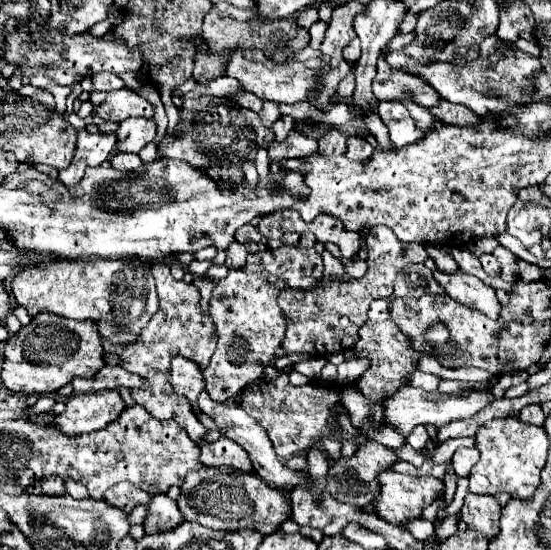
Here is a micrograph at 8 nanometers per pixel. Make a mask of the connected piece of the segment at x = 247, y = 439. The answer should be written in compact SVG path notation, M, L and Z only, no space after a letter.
M206 390L198 396L198 406L200 406L200 410L204 414L208 414L214 420L214 424L218 426L222 436L234 440L236 444L240 444L250 454L250 460L254 462L254 470L264 482L268 482L272 486L298 486L298 484L306 482L306 474L304 472L294 472L294 470L286 468L280 462L280 458L274 454L274 448L272 448L272 442L270 442L266 430L262 430L262 426L258 426L258 422L254 422L254 418L246 416L240 408L228 408L222 402L214 402Z

